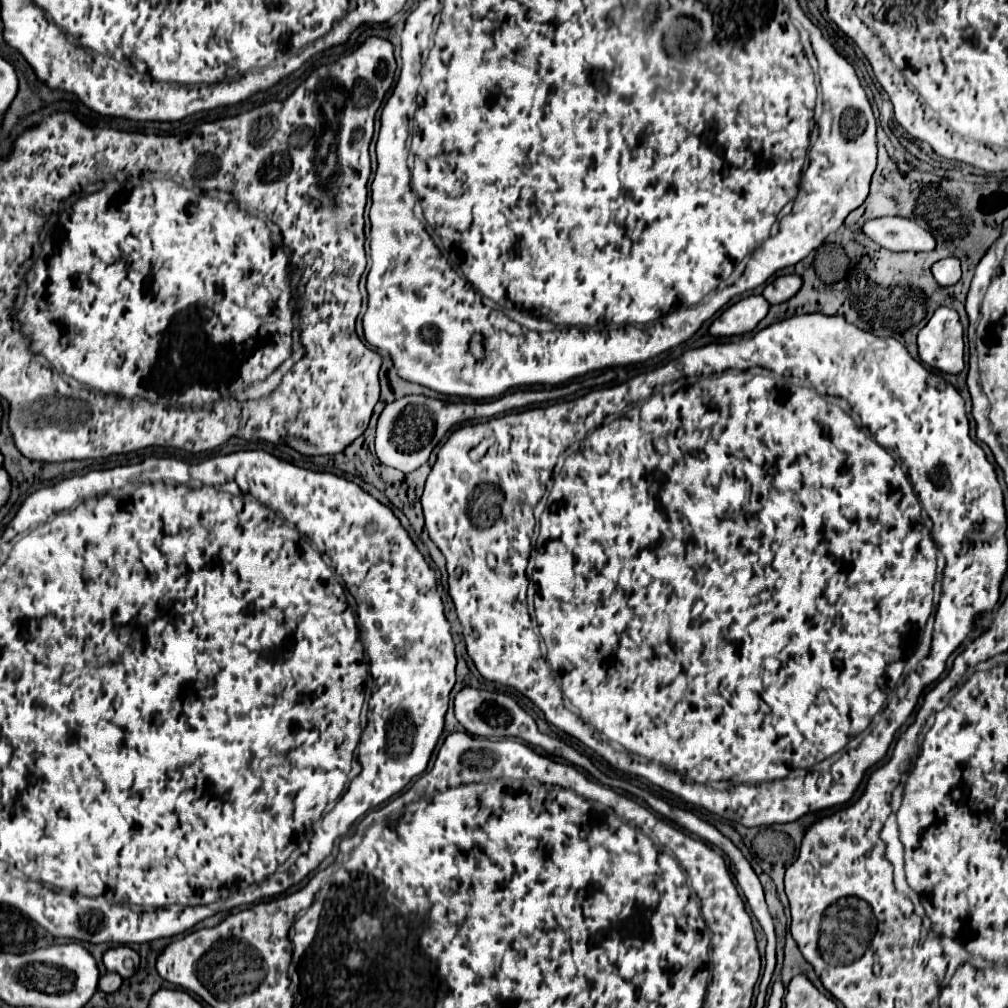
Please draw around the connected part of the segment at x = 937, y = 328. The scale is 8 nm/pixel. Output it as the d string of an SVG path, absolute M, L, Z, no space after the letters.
M937 308L917 336L919 358L925 366L947 374L963 370L963 328L951 308Z

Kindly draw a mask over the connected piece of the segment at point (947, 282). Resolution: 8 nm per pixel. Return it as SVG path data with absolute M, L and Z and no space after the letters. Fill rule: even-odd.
M943 258L931 266L931 274L939 286L953 286L961 278L961 268L957 258Z

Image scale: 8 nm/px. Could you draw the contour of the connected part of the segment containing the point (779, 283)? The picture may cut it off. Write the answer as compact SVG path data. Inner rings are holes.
M797 274L777 276L771 284L765 286L763 296L767 298L769 304L781 304L781 302L793 298L793 294L797 294L801 286L803 286L803 278Z

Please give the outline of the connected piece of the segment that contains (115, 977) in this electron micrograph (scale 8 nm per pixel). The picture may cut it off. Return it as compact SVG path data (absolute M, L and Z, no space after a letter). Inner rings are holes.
M107 972L105 976L101 976L99 978L99 990L103 990L103 992L117 992L119 990L119 986L121 986L121 982L123 982L123 978L119 976L119 974L115 974L115 972Z

